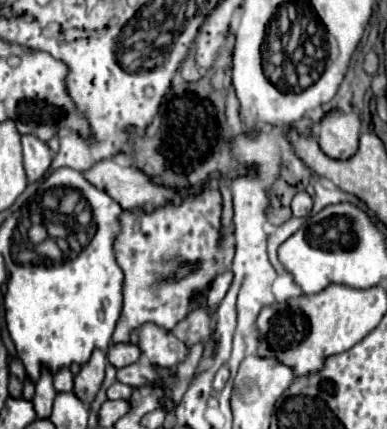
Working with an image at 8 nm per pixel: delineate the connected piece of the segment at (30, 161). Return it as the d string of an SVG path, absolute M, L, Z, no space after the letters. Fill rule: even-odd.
M23 134L21 144L23 144L23 164L25 164L27 180L35 182L43 178L45 172L49 170L49 164L53 158L51 150L43 140L35 138L33 134Z

